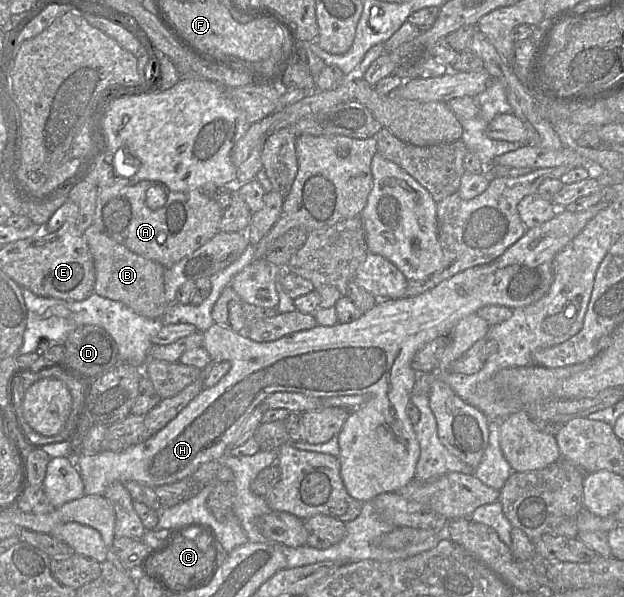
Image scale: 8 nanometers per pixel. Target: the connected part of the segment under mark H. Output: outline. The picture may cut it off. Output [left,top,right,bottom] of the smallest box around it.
[74,199,607,503]

